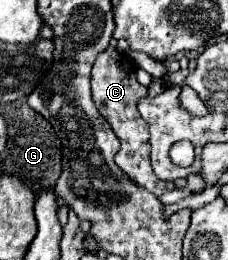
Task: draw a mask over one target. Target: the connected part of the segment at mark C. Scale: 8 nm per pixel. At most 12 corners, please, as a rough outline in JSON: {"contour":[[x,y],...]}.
{"contour":[[113,46],[93,64],[97,110],[121,148],[115,164],[155,196],[175,184],[149,162],[149,128],[137,110],[147,88]]}

